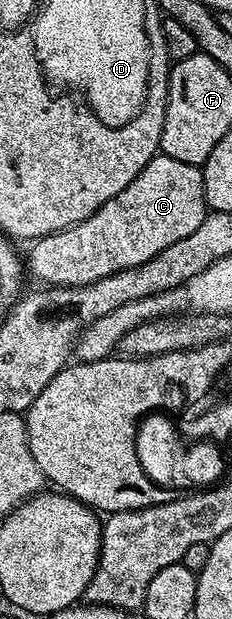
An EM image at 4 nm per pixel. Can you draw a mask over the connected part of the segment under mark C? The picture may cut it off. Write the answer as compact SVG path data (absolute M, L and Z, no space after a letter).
M159 153L140 169L128 189L100 205L92 217L33 240L29 244L28 271L42 285L83 287L116 271L144 265L160 249L168 249L168 245L188 237L188 233L196 233L207 213L201 166Z

